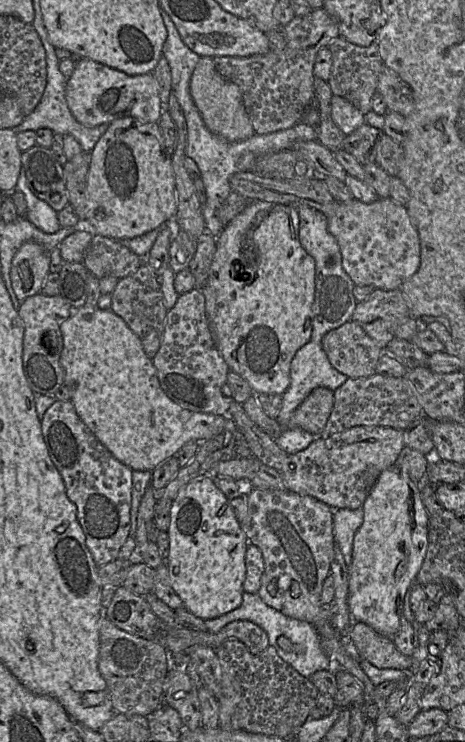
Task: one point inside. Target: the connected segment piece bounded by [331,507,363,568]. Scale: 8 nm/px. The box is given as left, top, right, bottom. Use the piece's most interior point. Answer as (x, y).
(346, 522)

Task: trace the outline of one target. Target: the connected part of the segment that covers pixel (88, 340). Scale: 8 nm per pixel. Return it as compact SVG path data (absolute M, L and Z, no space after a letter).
M84 304L73 310L72 315L61 324L60 330L63 337L60 355L60 364L64 369L63 384L71 389L70 401L76 413L109 452L132 471L152 472L166 459L175 456L186 443L205 441L224 431L228 415L189 410L167 396L140 338L112 310Z

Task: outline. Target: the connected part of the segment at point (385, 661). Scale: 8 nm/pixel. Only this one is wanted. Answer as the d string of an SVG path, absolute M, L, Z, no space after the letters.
M353 622L350 637L361 659L367 660L377 668L409 670L412 665L411 657L403 655L392 639L379 634L363 622Z

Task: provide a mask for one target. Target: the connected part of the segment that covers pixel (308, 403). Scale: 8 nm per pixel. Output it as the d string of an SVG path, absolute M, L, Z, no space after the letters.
M315 388L293 412L285 429L300 428L318 435L324 430L334 404L334 391Z

